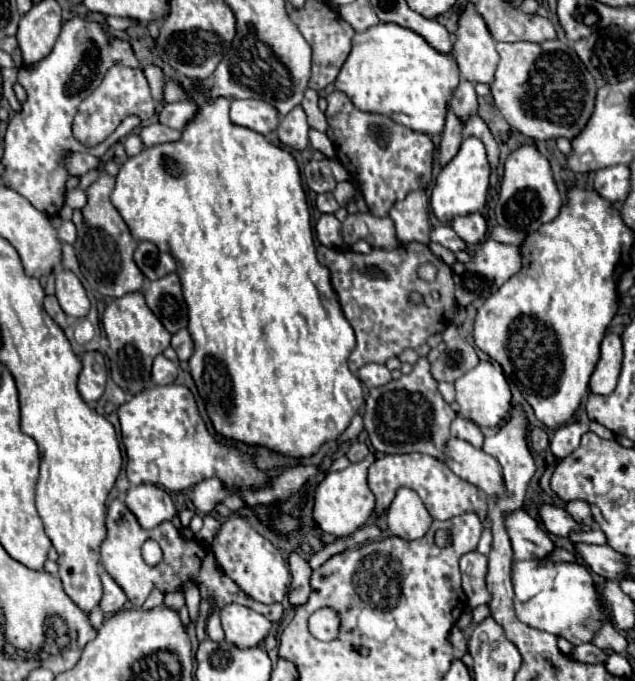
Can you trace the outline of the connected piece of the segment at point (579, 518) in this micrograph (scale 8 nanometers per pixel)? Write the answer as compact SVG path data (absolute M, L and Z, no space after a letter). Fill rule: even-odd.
M581 500L567 502L565 504L565 510L573 516L575 522L579 522L583 526L583 530L591 530L593 518L591 518L591 510L589 510L589 504L587 502L581 502Z

